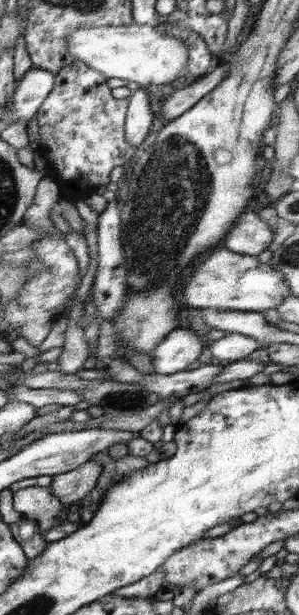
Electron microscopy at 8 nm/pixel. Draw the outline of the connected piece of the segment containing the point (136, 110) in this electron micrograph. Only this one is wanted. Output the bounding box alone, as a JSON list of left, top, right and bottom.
[127,87,155,155]

